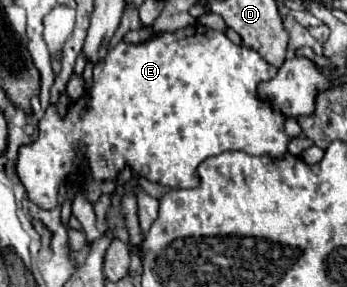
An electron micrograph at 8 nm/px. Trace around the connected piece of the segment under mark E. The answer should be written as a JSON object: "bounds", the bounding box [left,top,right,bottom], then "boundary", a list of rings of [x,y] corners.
{"bounds":[17,23,289,209],"boundary":[[[199,23],[197,25],[189,25],[185,29],[179,29],[175,33],[157,35],[157,37],[153,37],[147,43],[141,43],[141,45],[119,43],[115,49],[109,51],[109,55],[105,57],[105,63],[95,65],[95,69],[93,69],[93,87],[91,87],[91,99],[89,99],[89,103],[85,103],[85,99],[79,99],[79,103],[75,103],[75,105],[69,107],[65,119],[61,119],[57,115],[57,107],[55,105],[49,105],[45,117],[39,123],[39,135],[37,135],[35,143],[19,149],[17,175],[19,175],[21,183],[25,185],[27,195],[29,195],[29,199],[33,203],[37,203],[41,209],[53,209],[57,205],[57,189],[59,189],[59,183],[65,181],[71,173],[79,173],[81,175],[81,165],[85,161],[89,161],[89,165],[91,165],[93,179],[99,179],[99,181],[115,179],[117,173],[123,167],[131,167],[133,173],[137,173],[139,177],[147,177],[151,181],[157,181],[157,183],[163,183],[163,185],[169,185],[169,187],[175,187],[177,189],[177,187],[199,187],[199,175],[197,175],[199,163],[205,161],[207,157],[215,157],[215,155],[219,155],[223,151],[237,149],[237,151],[243,151],[247,155],[269,157],[269,159],[283,159],[287,155],[287,145],[289,145],[289,137],[287,137],[287,133],[283,129],[283,121],[285,119],[283,119],[283,115],[279,111],[275,111],[271,107],[271,103],[257,99],[257,85],[261,81],[273,79],[275,73],[277,73],[277,69],[273,65],[265,63],[265,59],[261,59],[261,55],[257,55],[257,51],[247,49],[247,47],[241,47],[241,45],[235,45],[225,33],[215,31],[215,29],[207,29],[207,27],[199,25]]]}

